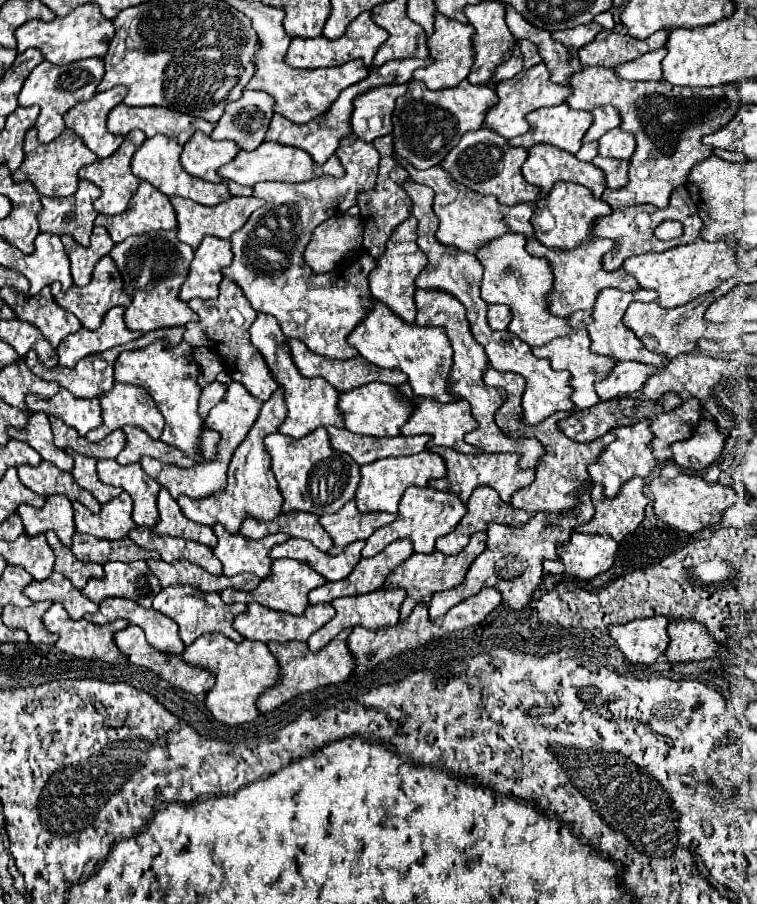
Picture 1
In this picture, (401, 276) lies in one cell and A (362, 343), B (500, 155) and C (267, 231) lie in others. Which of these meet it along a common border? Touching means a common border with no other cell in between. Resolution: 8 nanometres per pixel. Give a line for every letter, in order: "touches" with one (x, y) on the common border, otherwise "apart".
A: touches (393, 312)
B: apart
C: touches (368, 283)

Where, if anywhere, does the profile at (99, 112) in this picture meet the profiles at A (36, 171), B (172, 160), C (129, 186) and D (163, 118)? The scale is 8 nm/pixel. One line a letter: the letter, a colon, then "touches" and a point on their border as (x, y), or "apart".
A: touches (82, 141)
B: apart
C: touches (113, 152)
D: touches (106, 123)

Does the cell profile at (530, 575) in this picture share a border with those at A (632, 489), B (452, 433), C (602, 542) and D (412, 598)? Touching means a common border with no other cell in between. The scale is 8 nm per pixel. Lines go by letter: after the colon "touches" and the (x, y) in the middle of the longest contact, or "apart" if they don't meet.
A: touches (592, 506)
B: apart
C: touches (561, 544)
D: touches (464, 575)

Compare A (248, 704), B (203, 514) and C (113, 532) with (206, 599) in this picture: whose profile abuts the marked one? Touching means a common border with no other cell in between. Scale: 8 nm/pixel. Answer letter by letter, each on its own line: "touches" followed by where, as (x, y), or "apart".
A: touches (216, 632)
B: apart
C: apart

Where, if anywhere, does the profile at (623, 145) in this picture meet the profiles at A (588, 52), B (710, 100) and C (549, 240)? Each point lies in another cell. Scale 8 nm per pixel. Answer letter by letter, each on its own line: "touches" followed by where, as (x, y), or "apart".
A: apart
B: touches (632, 136)
C: apart

